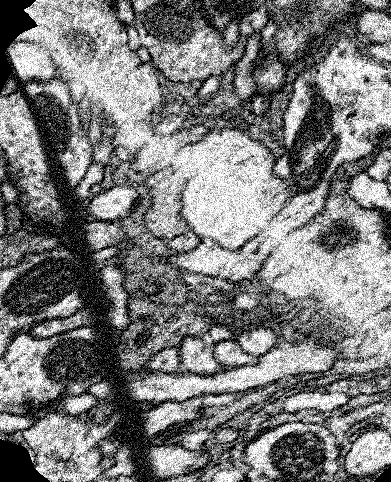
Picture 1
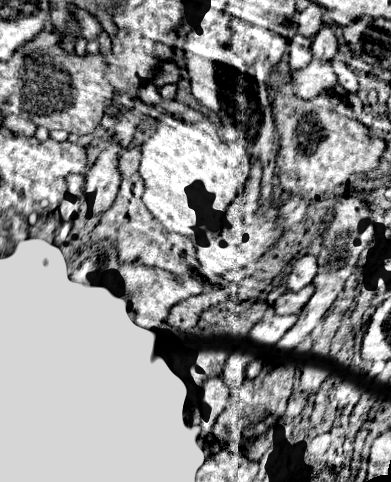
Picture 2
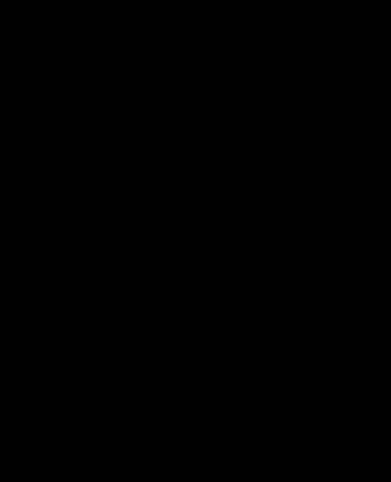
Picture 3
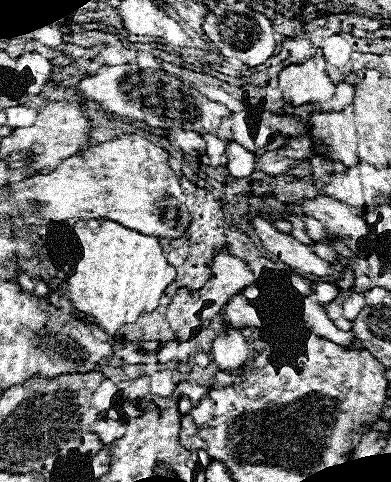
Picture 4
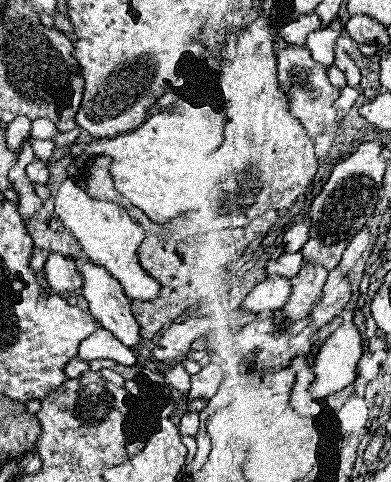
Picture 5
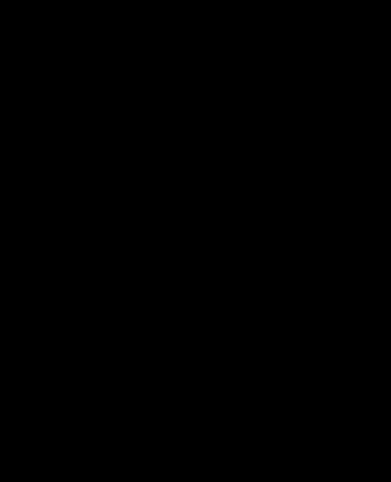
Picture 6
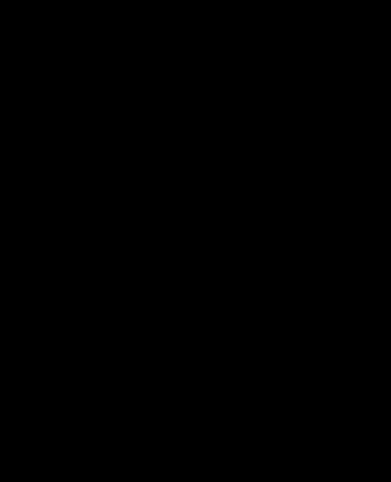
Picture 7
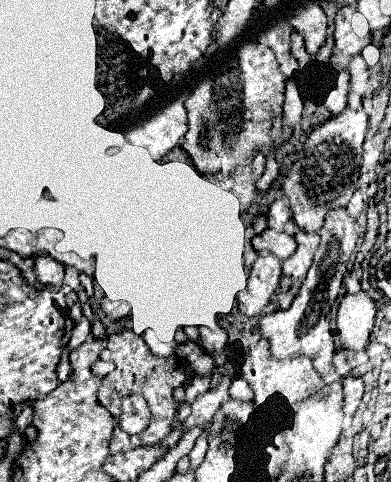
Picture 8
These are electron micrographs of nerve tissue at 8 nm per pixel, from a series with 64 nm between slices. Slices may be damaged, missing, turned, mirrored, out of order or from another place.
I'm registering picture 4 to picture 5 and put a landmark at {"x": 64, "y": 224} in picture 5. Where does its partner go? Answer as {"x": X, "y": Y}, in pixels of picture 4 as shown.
{"x": 193, "y": 360}

